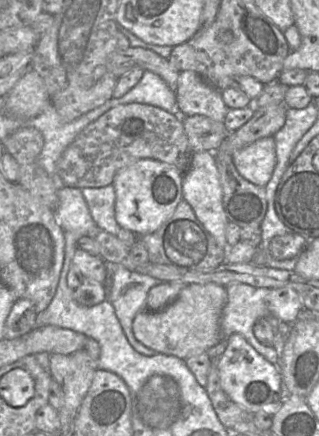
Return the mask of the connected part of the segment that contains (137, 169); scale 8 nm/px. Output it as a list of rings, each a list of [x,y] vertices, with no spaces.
[[[140,159],[119,170],[112,182],[117,224],[136,235],[153,233],[174,212],[182,199],[183,172],[153,159]]]

